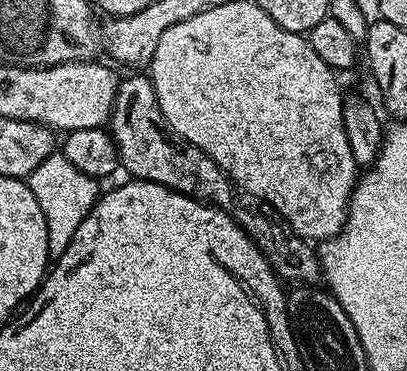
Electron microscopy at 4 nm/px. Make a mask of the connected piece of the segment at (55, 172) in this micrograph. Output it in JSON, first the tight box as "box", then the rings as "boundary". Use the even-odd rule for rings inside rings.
{"box":[26,153,102,257],"boundary":[[[53,153],[30,173],[26,180],[30,193],[38,197],[38,205],[42,205],[42,217],[46,217],[46,229],[48,230],[48,254],[59,257],[66,253],[66,245],[78,233],[78,225],[86,221],[90,209],[96,204],[102,194],[102,187],[95,178],[82,173],[77,166],[72,165],[62,153]]]}

